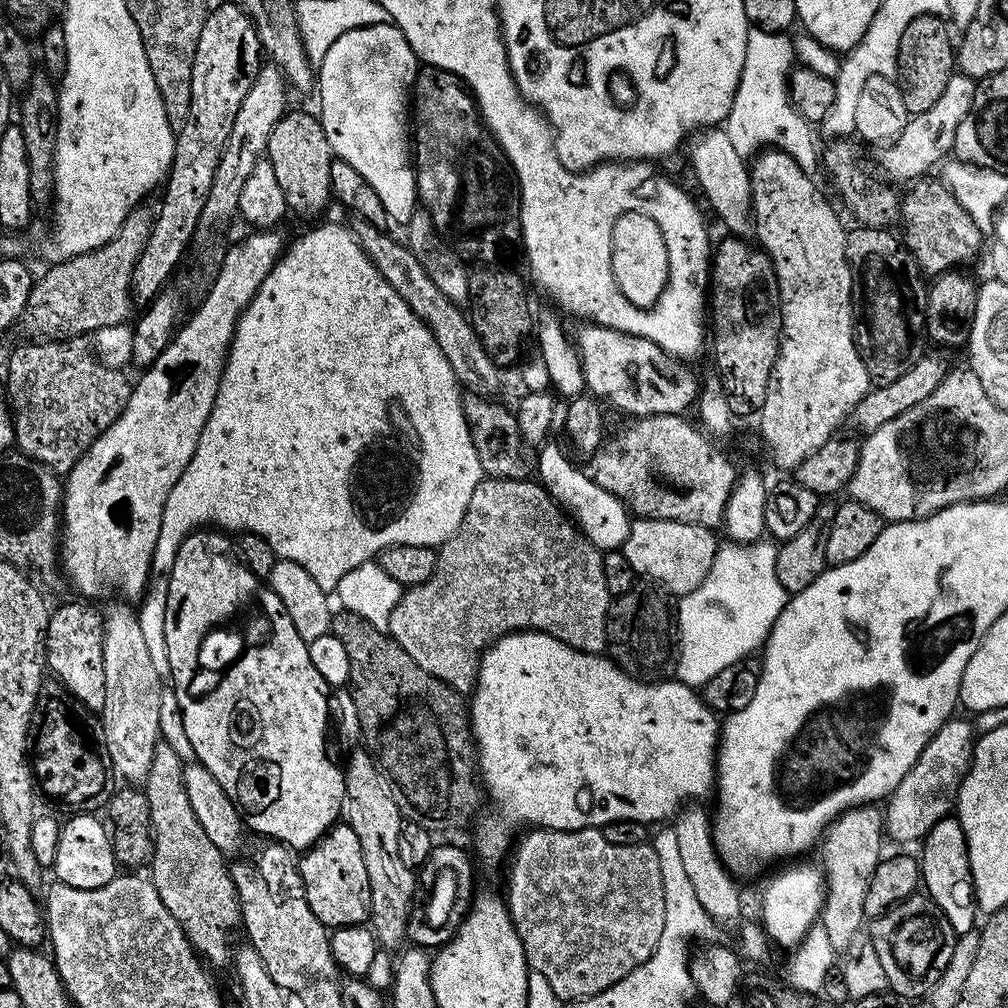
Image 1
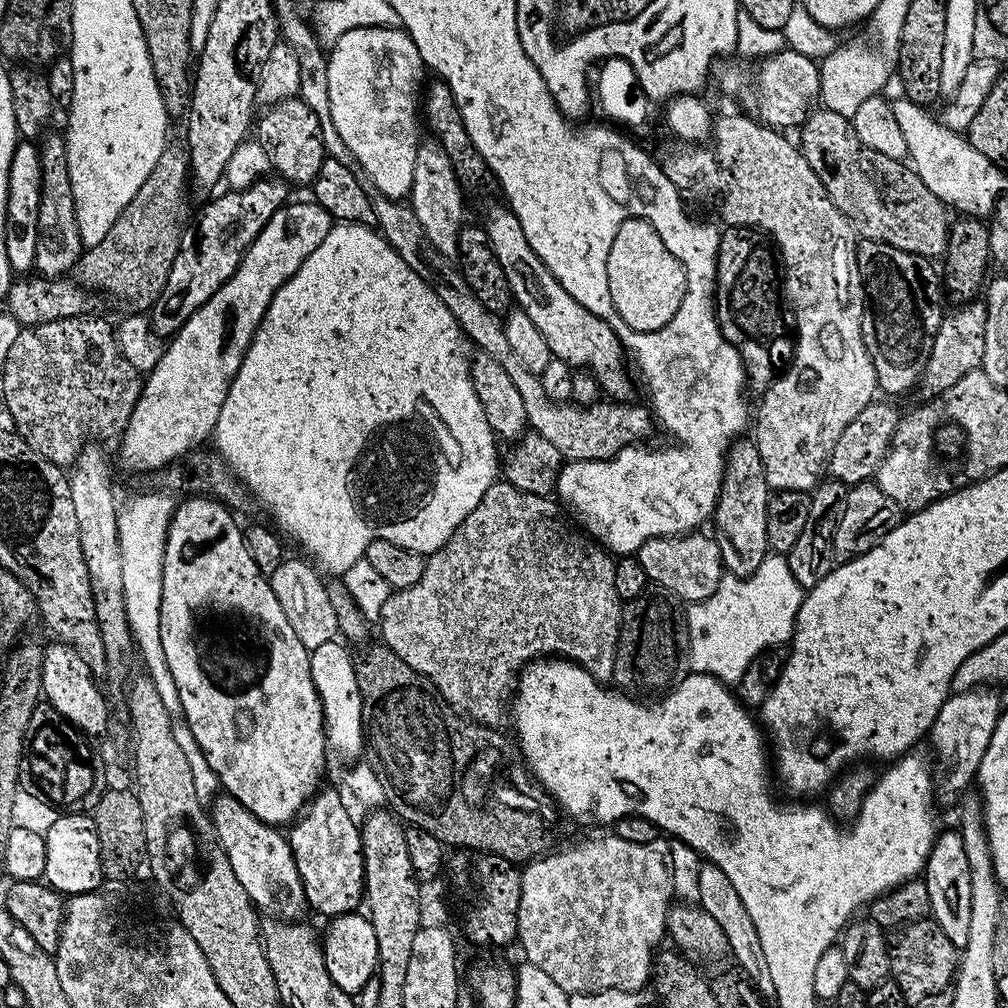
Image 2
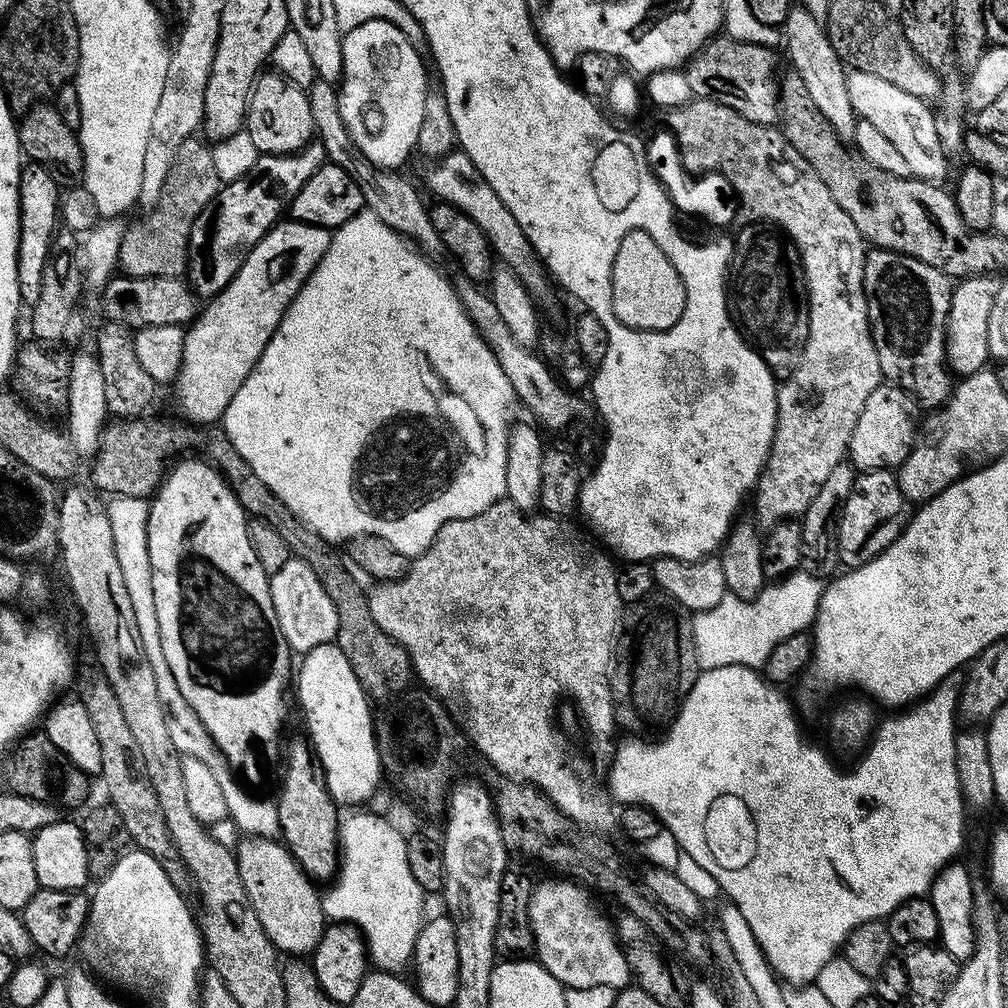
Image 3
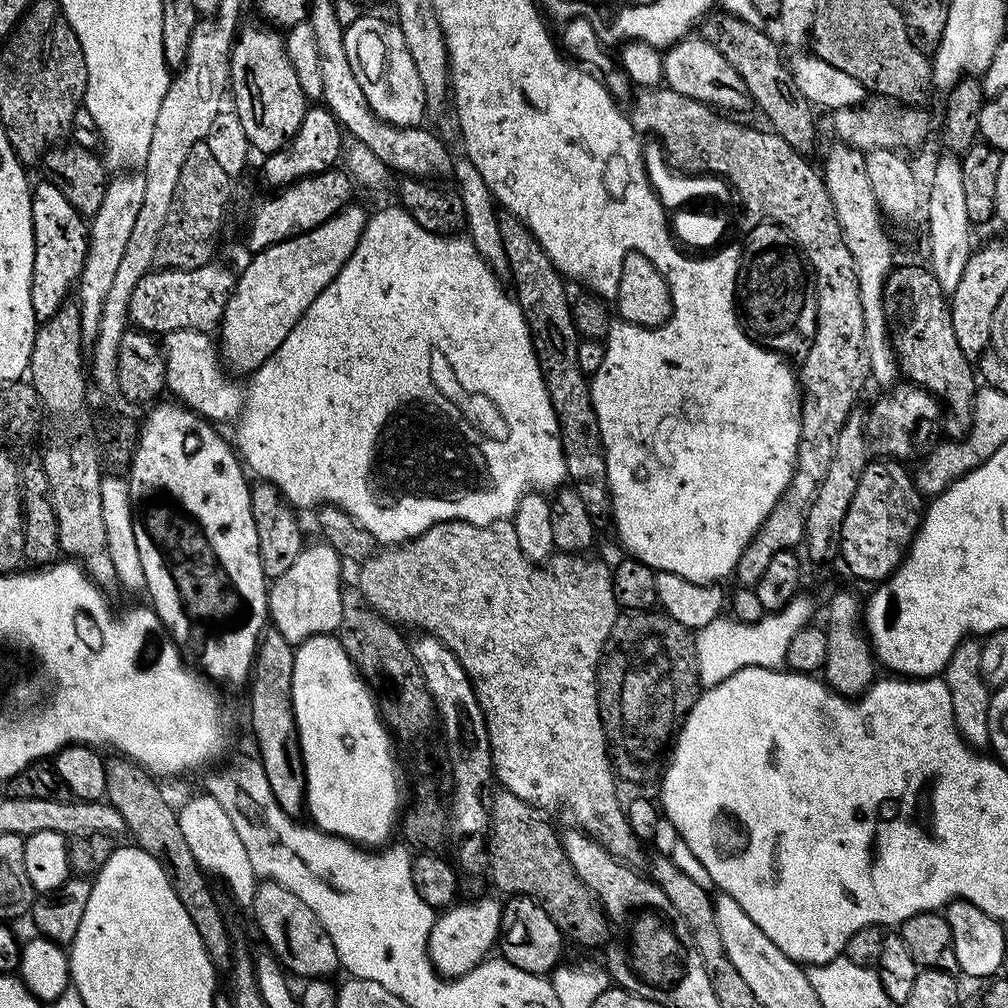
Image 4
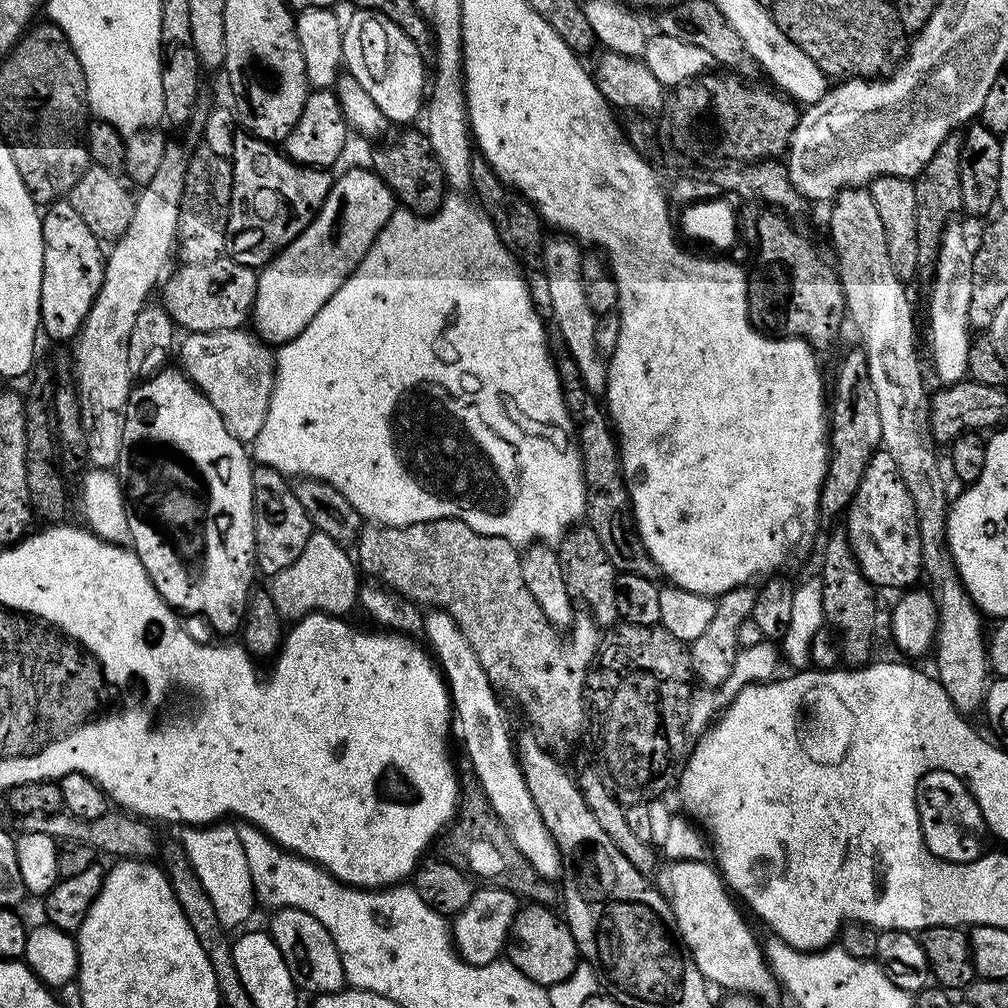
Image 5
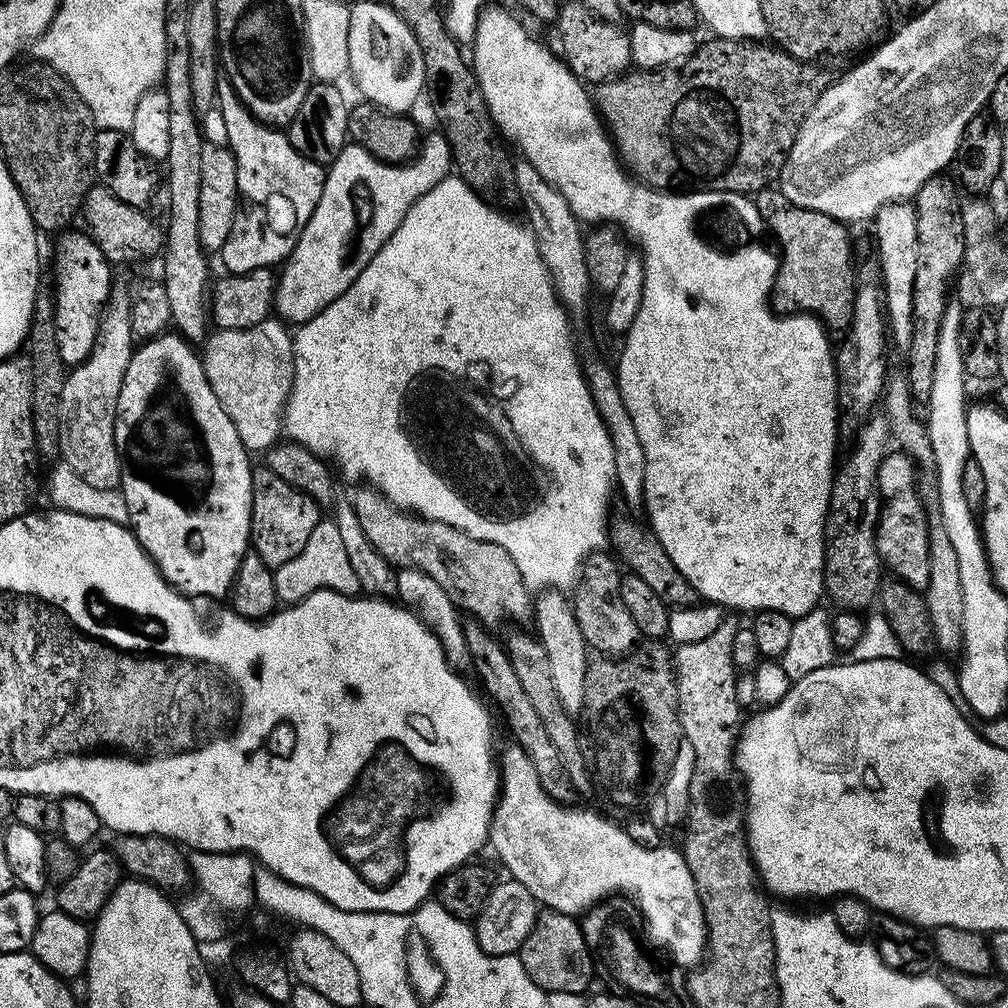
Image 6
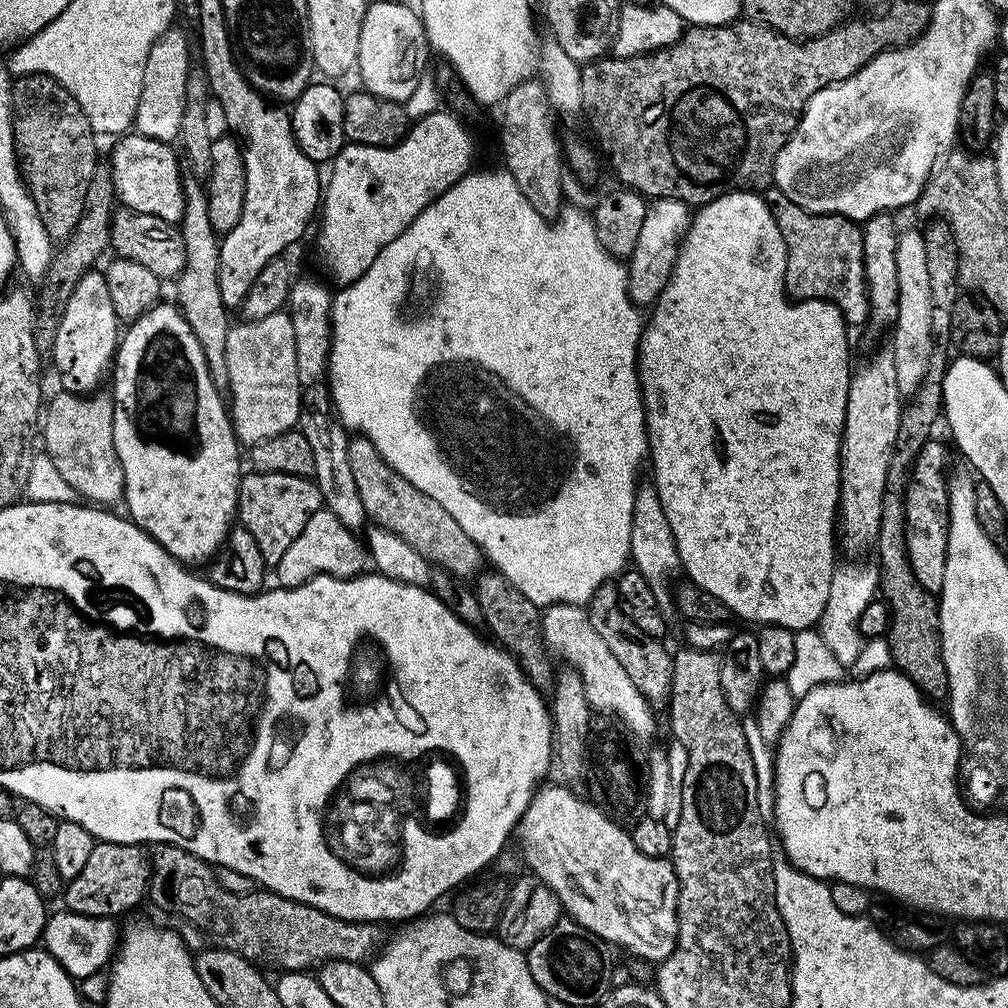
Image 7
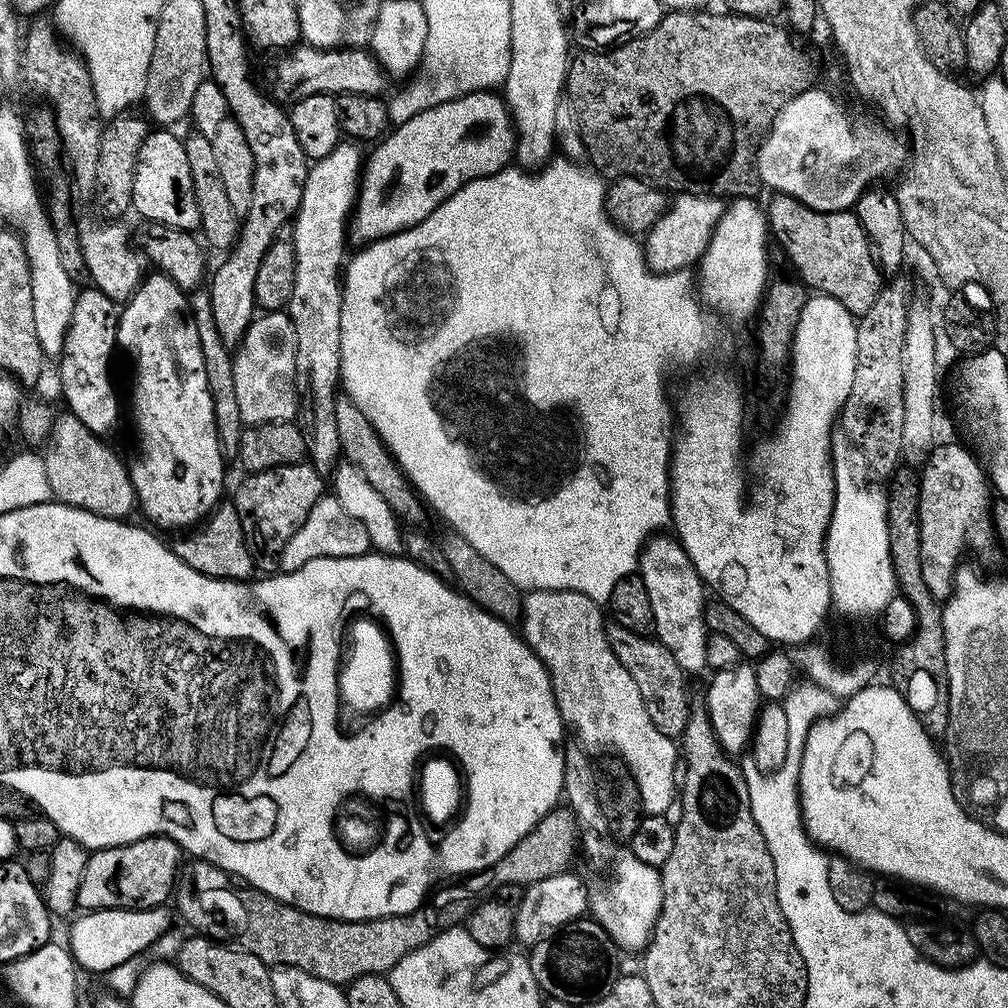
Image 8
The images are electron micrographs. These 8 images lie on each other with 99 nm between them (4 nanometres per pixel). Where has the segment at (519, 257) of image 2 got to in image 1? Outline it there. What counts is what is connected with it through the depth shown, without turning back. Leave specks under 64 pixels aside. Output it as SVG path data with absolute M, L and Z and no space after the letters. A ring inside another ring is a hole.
M591 322L585 323L584 328L580 328L574 332L574 347L576 349L576 355L580 358L580 365L582 366L582 374L584 375L584 388L587 389L589 393L596 400L600 402L606 402L609 400L614 407L620 412L625 412L625 417L628 418L639 418L642 416L657 416L658 414L684 414L687 413L687 408L693 407L694 401L697 399L698 395L698 380L692 377L692 372L688 369L689 365L687 363L681 362L679 359L673 358L668 355L668 353L661 350L658 345L654 342L650 342L646 338L641 336L635 336L634 334L626 334L622 330L614 330L613 328L607 328L601 324L594 324Z

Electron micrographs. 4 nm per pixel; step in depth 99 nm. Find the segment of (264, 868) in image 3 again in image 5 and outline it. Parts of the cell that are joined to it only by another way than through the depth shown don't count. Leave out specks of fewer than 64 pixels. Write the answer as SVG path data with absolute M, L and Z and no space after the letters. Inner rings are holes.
M277 908L271 915L272 921L266 925L266 931L281 951L298 989L305 993L323 994L339 992L345 987L344 967L338 954L338 946L334 946L330 930L326 930L326 926L322 926L322 922L314 918L314 914L306 914L297 908Z

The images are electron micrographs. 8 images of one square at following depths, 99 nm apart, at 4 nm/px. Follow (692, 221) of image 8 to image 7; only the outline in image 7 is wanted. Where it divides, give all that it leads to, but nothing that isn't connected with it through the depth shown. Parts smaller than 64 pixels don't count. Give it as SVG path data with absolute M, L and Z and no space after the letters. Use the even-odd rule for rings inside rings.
M674 198L653 199L646 210L646 219L642 221L642 230L638 233L638 242L631 256L627 257L628 293L638 306L655 305L662 294L666 282L672 277L672 267L680 252L680 241L690 223L689 205Z

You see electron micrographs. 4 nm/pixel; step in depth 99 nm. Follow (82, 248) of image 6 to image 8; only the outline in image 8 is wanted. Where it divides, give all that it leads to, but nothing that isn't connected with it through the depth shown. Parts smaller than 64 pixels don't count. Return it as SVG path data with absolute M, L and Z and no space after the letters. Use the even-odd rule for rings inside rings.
M95 286L85 287L77 291L74 302L74 314L70 314L70 326L66 330L64 345L58 357L60 363L60 388L64 391L67 411L72 412L92 432L105 434L112 428L112 415L116 412L116 392L112 389L112 380L108 377L108 359L112 351L117 351L116 331L120 325L120 314L117 301L106 298L102 290Z

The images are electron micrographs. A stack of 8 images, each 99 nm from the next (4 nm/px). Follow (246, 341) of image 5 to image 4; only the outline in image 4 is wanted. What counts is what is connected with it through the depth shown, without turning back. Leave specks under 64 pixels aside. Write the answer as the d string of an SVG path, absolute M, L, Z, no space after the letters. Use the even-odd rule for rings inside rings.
M198 330L165 332L162 336L162 353L167 391L172 391L183 407L192 409L196 415L217 425L224 424L227 420L239 421L240 413L244 410L245 389L239 388L231 380L233 377L222 363L217 341L209 333Z

